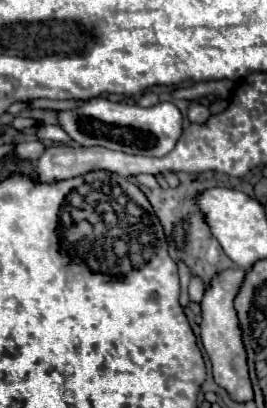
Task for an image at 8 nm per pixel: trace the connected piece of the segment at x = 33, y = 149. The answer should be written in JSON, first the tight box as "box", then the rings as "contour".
{"box":[16,141,46,159],"contour":[[[28,141],[16,147],[16,157],[18,159],[38,159],[40,153],[46,151],[46,145],[42,141]]]}

